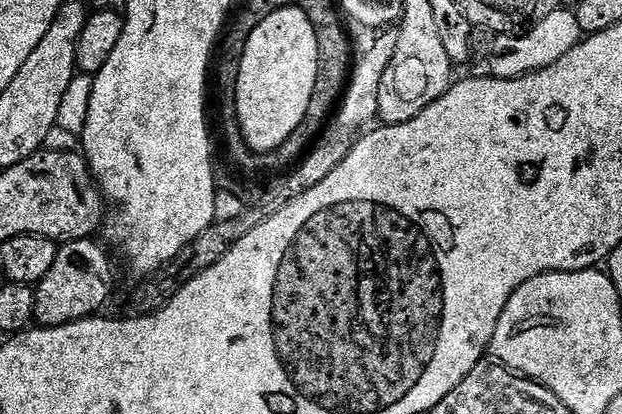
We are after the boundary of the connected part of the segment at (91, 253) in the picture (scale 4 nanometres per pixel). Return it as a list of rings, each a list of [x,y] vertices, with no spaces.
[[[93,237],[59,245],[56,264],[40,280],[34,292],[34,322],[39,327],[63,326],[81,318],[93,318],[114,290],[114,262]]]

